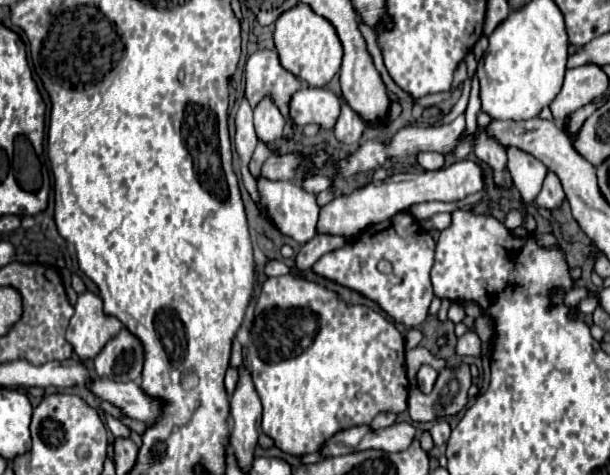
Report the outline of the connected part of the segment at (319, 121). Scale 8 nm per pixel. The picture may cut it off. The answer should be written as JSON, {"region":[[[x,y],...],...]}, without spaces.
{"region":[[[307,85],[297,91],[289,103],[291,119],[299,127],[315,123],[323,129],[333,129],[339,117],[339,109],[341,103],[335,93],[331,93],[329,89],[313,89]]]}

